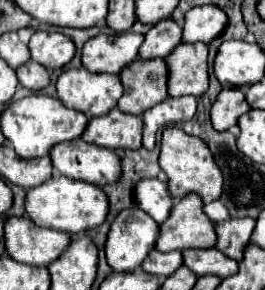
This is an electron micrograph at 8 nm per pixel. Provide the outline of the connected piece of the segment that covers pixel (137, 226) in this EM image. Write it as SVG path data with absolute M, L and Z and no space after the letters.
M140 208L122 210L112 222L106 240L106 260L114 272L134 272L156 248L158 224Z

